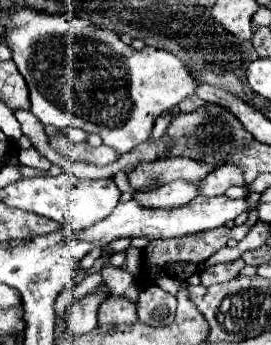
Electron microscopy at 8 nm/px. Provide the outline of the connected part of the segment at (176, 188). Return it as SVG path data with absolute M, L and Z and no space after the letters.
M172 182L166 186L156 188L154 192L134 192L134 198L138 204L144 204L146 208L172 208L182 206L190 200L194 200L198 182Z

